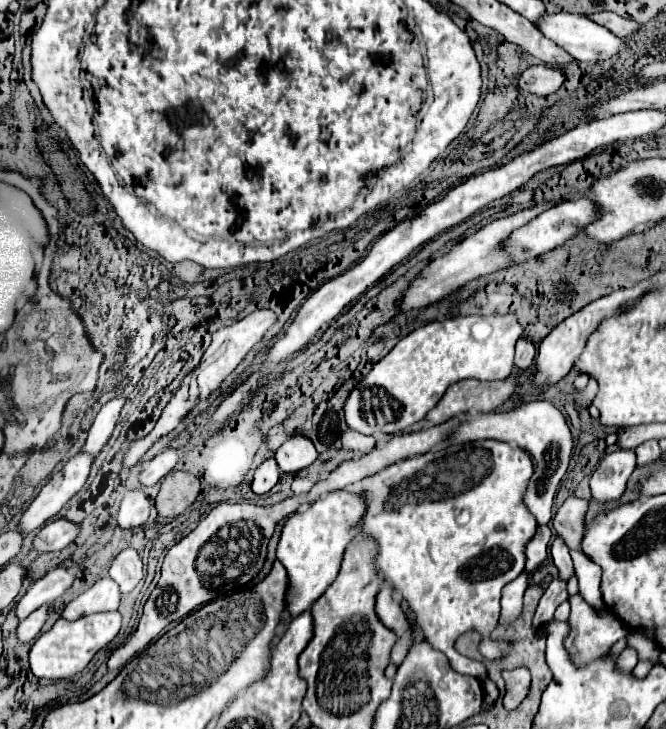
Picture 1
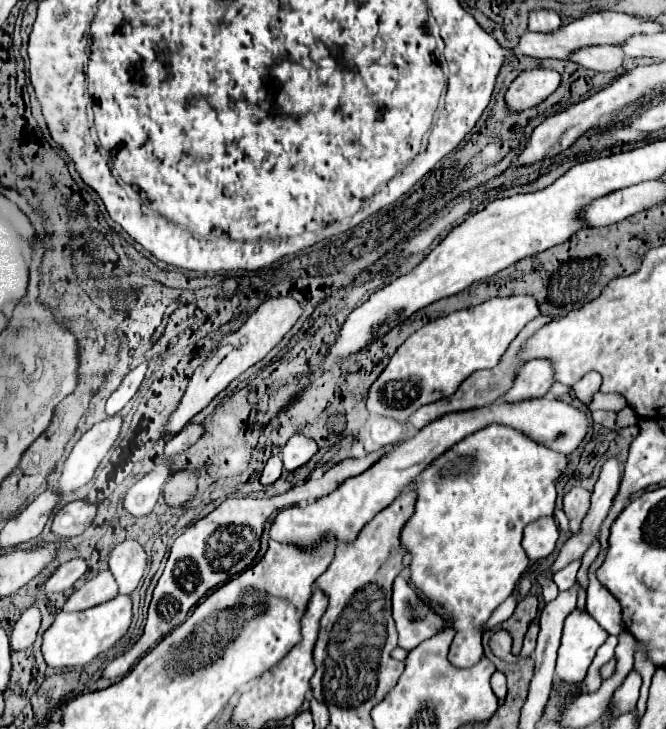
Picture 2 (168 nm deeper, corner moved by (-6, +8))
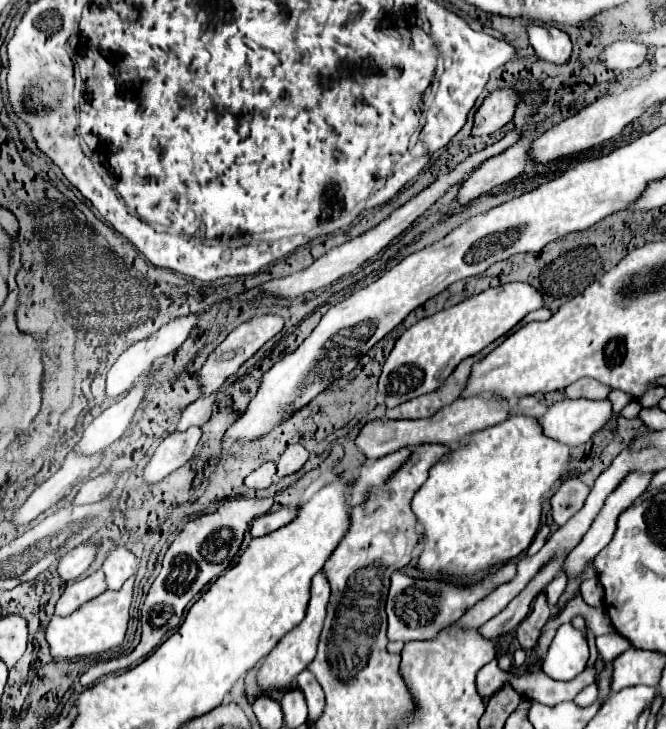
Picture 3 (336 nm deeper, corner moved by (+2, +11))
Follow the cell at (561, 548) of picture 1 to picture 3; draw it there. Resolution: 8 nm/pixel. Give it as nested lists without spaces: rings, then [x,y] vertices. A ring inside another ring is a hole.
[[[560,572],[548,586],[546,586],[546,596],[548,596],[548,604],[556,604],[556,600],[560,598],[560,594],[564,592],[564,584],[566,584],[566,574]]]

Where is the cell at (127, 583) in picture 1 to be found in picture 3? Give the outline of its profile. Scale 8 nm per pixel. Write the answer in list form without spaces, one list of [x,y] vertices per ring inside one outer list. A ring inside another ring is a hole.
[[[124,546],[114,548],[102,564],[110,590],[118,590],[128,578],[138,572],[138,558]]]

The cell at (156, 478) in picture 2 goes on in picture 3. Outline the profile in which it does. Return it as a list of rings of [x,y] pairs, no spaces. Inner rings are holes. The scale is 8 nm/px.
[[[192,426],[186,432],[174,432],[160,442],[154,456],[142,470],[142,478],[146,484],[156,484],[166,478],[170,472],[186,464],[200,440],[200,428]]]

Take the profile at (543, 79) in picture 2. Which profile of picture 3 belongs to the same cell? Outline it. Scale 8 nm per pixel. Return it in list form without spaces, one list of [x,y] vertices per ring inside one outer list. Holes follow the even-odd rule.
[[[502,88],[502,90],[494,90],[478,108],[478,112],[474,114],[474,128],[472,134],[476,136],[484,136],[484,134],[492,134],[496,130],[500,130],[504,124],[508,124],[514,118],[516,106],[522,100],[522,94],[516,92],[514,88]]]

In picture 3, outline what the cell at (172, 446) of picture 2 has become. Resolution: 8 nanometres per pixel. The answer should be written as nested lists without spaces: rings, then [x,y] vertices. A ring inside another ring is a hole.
[[[216,394],[214,396],[206,396],[206,398],[198,398],[196,402],[192,402],[184,412],[182,412],[182,418],[178,422],[178,432],[184,432],[186,428],[190,426],[202,426],[208,422],[210,414],[212,414],[212,404],[216,400]]]

